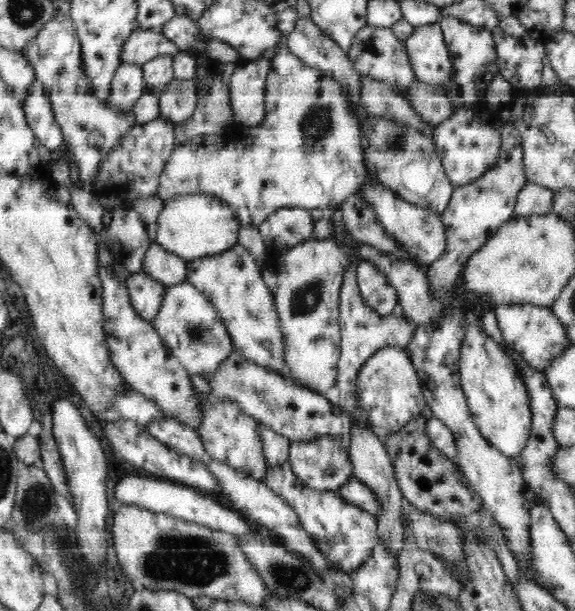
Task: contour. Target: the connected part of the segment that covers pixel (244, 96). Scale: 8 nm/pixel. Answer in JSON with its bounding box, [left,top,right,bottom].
[231,57,271,128]

